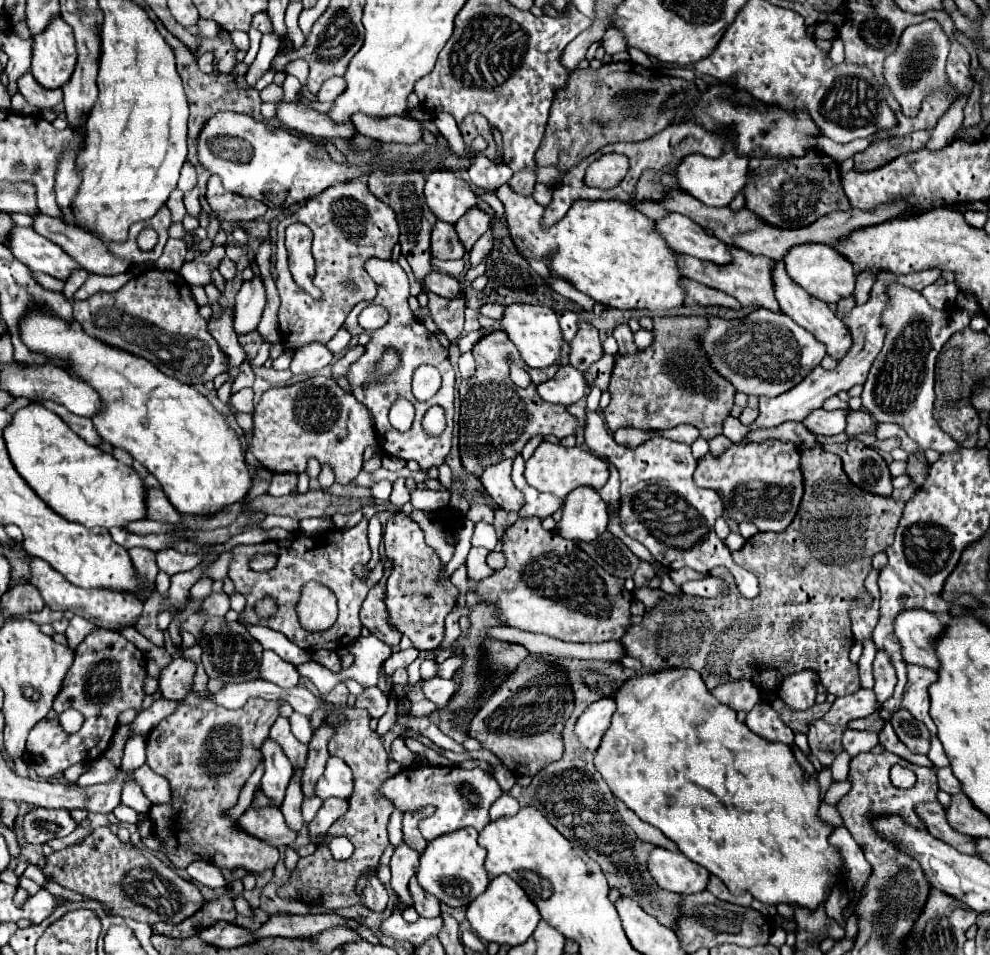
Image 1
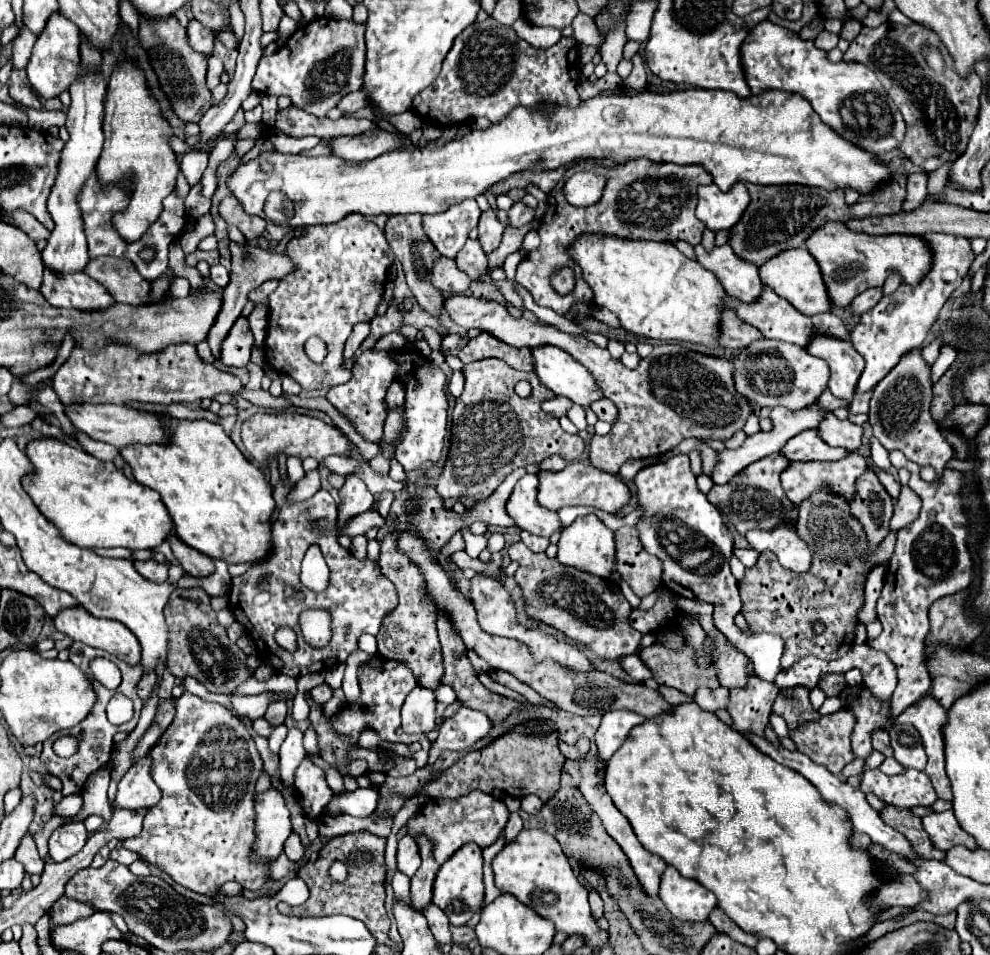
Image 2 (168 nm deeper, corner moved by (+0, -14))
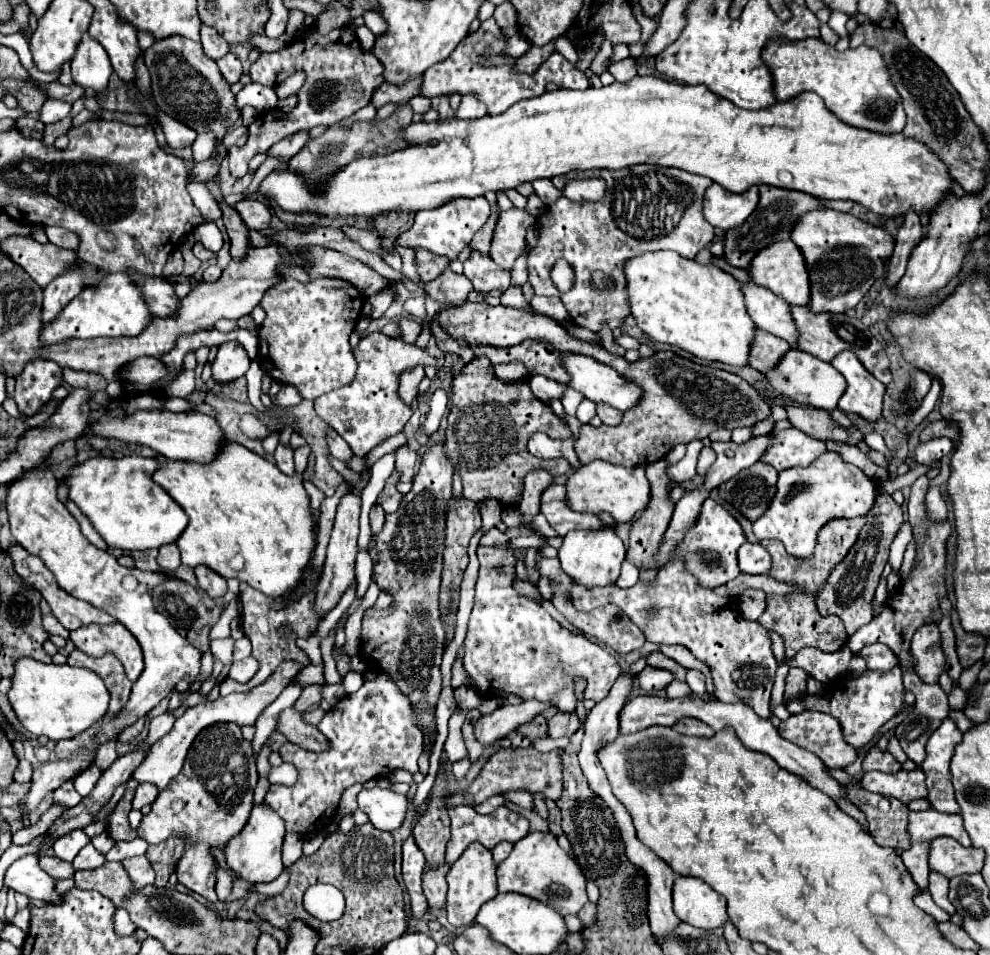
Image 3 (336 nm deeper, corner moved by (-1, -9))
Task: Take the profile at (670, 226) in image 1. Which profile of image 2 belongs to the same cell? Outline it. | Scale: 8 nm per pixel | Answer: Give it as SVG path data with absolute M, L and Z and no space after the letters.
M696 245L694 251L698 263L720 279L730 297L742 303L752 303L762 295L762 281L758 277L758 267L736 257L730 245L714 247L712 251L706 251L702 245Z

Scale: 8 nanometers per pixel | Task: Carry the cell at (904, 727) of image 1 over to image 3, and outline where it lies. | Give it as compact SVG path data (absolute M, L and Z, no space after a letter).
M907 670L903 672L903 685L907 692L911 692L915 696L915 710L911 714L907 714L907 718L897 726L895 736L901 742L903 752L907 754L909 760L913 760L915 764L923 764L925 760L925 742L931 736L931 732L935 730L935 726L939 726L939 720L947 718L949 712L949 704L947 704L947 694L943 692L941 686L931 686L925 684L915 671Z

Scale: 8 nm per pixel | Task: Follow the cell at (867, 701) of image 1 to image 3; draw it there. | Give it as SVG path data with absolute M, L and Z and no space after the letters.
M805 710L801 714L793 714L785 722L781 722L779 734L785 740L789 740L789 742L793 742L793 744L817 754L829 768L847 768L849 764L853 764L857 760L857 750L845 742L841 724L831 714L811 712L811 710Z

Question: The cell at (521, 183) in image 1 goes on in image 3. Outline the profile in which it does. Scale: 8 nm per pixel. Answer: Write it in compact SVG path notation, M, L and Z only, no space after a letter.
M511 208L499 214L499 222L493 234L493 244L489 256L495 264L511 270L515 260L525 250L525 230L527 226L535 224L535 218L521 208Z

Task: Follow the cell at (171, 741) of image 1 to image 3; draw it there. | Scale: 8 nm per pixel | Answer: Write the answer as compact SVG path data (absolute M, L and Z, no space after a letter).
M233 722L207 726L193 740L181 772L169 782L167 790L159 792L151 812L143 816L137 834L147 844L161 844L171 836L181 838L185 852L179 860L179 882L209 902L217 902L217 860L213 850L223 850L245 828L253 808L255 784L253 744L241 736L241 728Z

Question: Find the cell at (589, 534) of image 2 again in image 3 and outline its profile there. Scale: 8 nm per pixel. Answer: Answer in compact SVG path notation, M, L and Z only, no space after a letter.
M611 528L575 530L563 538L563 544L559 548L559 560L561 560L561 568L577 584L583 584L587 588L607 586L607 584L615 584L615 580L619 578L619 570L625 560L625 544L617 536L617 532Z

